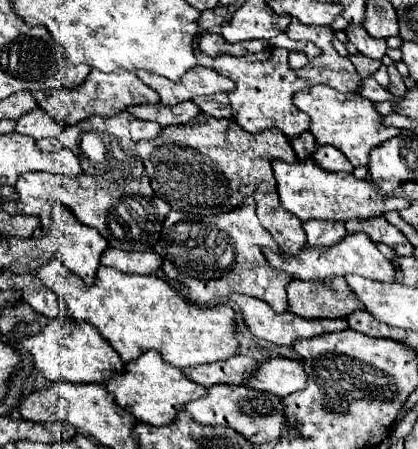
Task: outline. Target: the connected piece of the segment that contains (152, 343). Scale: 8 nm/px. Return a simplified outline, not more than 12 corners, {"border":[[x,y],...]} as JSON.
{"border":[[59,257],[35,277],[123,363],[155,349],[185,369],[237,355],[229,305]]}

